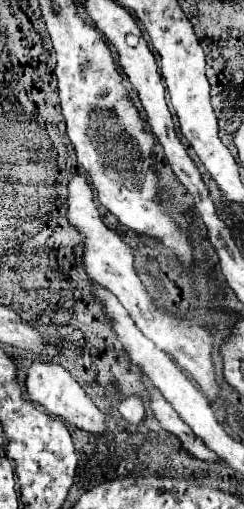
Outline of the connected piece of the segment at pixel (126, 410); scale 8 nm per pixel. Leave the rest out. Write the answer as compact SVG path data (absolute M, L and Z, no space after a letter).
M131 394L131 396L121 398L119 404L117 404L117 410L133 426L141 426L147 418L145 408L143 408L143 400L141 400L139 394Z

